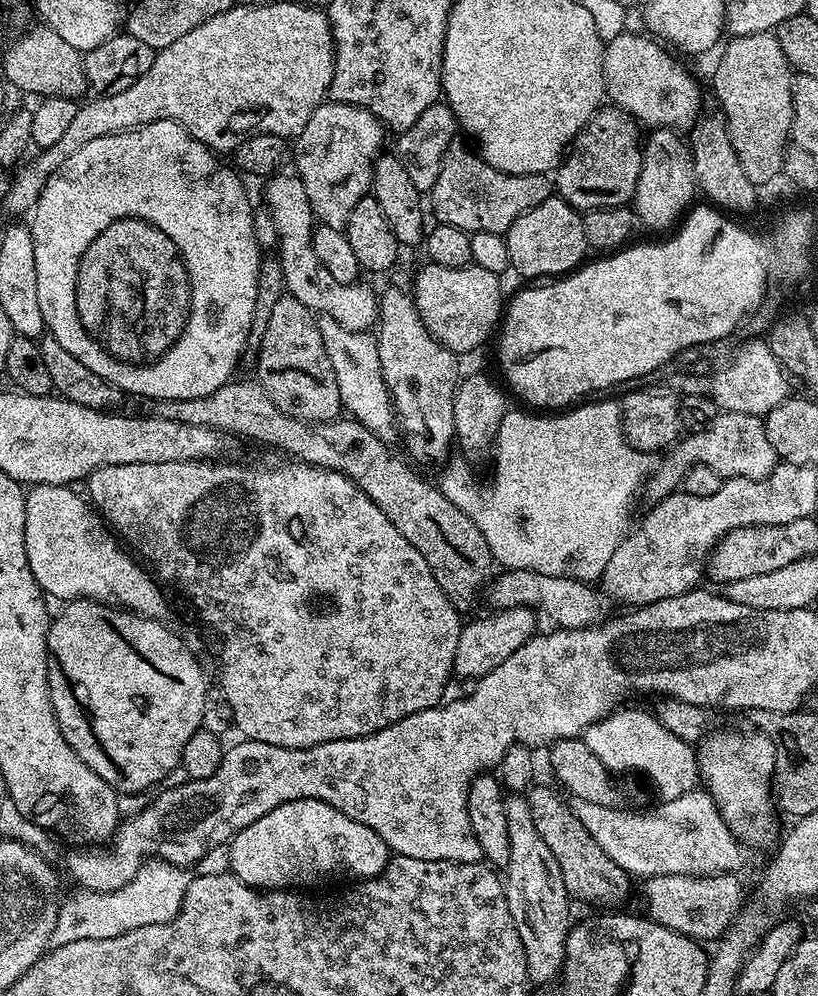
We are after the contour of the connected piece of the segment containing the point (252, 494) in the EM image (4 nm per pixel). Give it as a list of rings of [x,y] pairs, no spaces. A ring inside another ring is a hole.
[[[212,460],[119,464],[118,466],[97,468],[91,476],[87,477],[86,485],[88,484],[89,493],[87,492],[87,495],[90,497],[92,507],[103,517],[109,529],[151,569],[155,579],[161,585],[169,586],[168,584],[176,584],[177,590],[192,603],[193,610],[204,619],[204,624],[210,631],[220,632],[220,656],[224,659],[224,665],[220,668],[220,680],[224,683],[224,696],[228,699],[229,706],[232,707],[232,720],[236,723],[237,730],[241,732],[239,735],[249,740],[266,742],[270,746],[313,748],[319,744],[334,742],[335,740],[353,740],[359,736],[369,736],[386,726],[390,726],[394,722],[398,722],[402,718],[406,718],[410,714],[414,714],[418,710],[437,707],[445,699],[444,687],[447,686],[448,679],[453,679],[454,676],[452,670],[454,666],[454,650],[458,650],[458,638],[460,637],[462,619],[460,620],[461,613],[456,605],[453,604],[452,599],[445,594],[442,586],[438,586],[438,582],[434,582],[434,574],[430,574],[430,566],[426,562],[426,558],[422,558],[422,554],[418,554],[418,550],[414,550],[414,546],[410,546],[410,542],[398,532],[398,526],[394,526],[394,522],[390,522],[390,518],[378,508],[376,503],[356,483],[340,472],[335,472],[330,468],[320,468],[317,464],[305,462],[288,463],[292,464],[268,464],[265,468],[259,468],[256,464],[220,464],[215,468],[215,463]]]

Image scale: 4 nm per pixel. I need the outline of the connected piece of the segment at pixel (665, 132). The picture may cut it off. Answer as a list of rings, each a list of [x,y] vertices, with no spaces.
[[[661,126],[649,131],[643,141],[642,170],[634,197],[634,211],[643,227],[645,224],[648,228],[671,229],[689,211],[691,200],[698,196],[692,149],[689,141],[680,136],[683,135],[679,131]]]

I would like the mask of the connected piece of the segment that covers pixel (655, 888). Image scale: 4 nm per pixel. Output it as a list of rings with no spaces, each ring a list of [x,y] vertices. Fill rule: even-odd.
[[[736,874],[649,876],[643,881],[647,919],[666,926],[672,932],[689,936],[692,940],[715,942],[735,923],[745,907],[744,884],[739,880],[740,878]]]

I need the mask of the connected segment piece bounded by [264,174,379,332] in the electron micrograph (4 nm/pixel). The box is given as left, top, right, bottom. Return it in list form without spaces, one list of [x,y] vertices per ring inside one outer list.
[[[271,177],[267,181],[265,205],[270,209],[278,234],[278,255],[282,262],[285,291],[319,315],[334,318],[351,332],[369,331],[379,321],[379,297],[362,282],[346,284],[331,277],[312,247],[316,219],[299,177]]]

